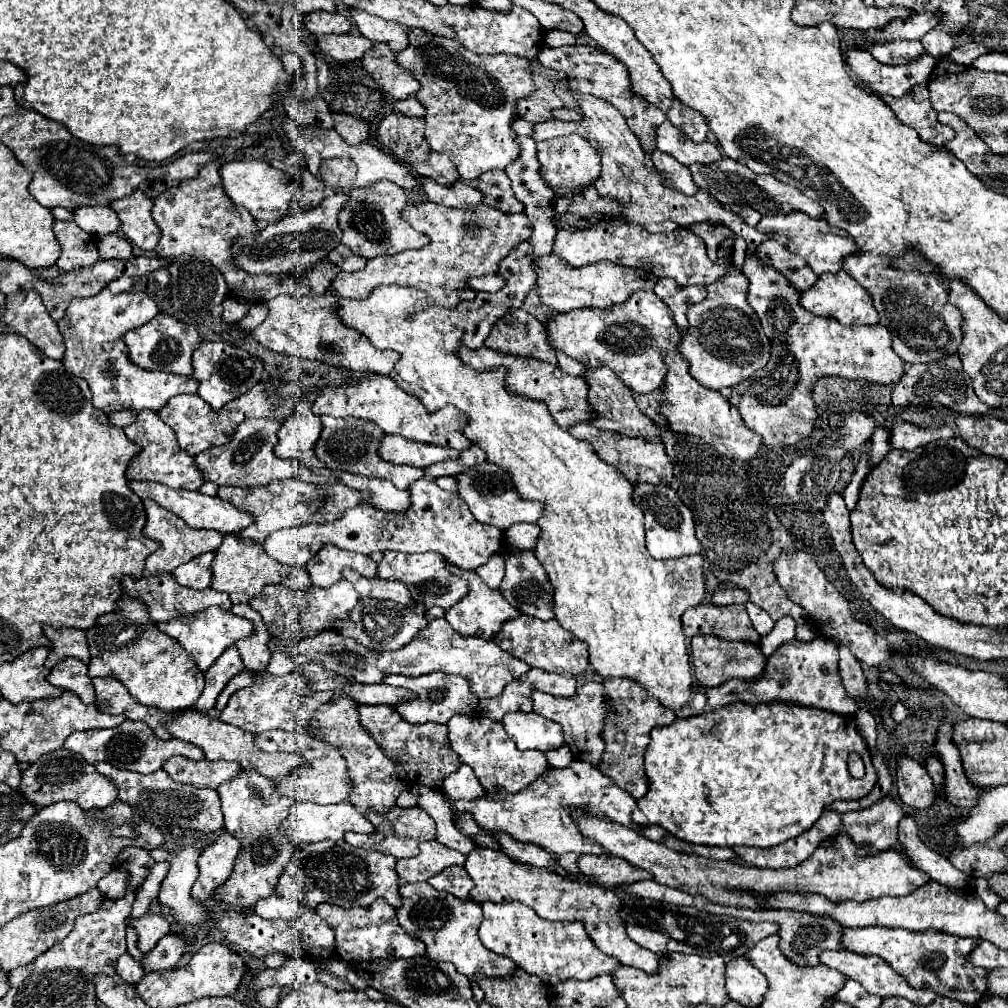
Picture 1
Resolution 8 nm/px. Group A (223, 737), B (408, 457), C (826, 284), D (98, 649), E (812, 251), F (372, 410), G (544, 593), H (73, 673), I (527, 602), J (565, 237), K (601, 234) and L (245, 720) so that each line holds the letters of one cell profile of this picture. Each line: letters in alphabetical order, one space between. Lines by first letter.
A
B
C
D
E
F
G I
H
J K
L

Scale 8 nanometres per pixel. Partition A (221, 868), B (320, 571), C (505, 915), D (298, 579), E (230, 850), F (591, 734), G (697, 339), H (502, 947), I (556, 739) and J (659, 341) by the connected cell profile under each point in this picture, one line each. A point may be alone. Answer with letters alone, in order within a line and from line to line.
A E
B
C H
D
F
G
I
J

